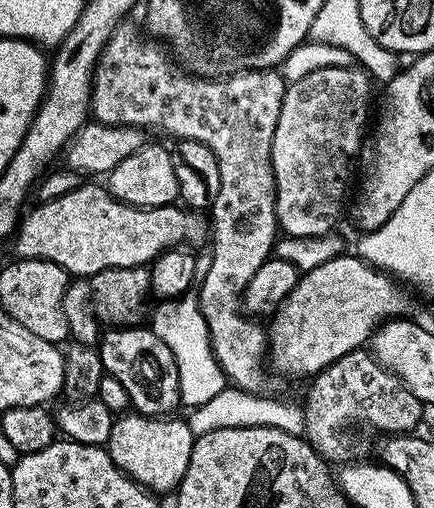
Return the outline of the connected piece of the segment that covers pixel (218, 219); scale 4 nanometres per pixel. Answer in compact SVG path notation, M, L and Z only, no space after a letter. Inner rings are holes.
M125 19L110 35L96 63L92 78L91 116L111 127L138 127L144 131L160 131L177 140L194 140L204 144L215 156L217 189L210 208L210 239L213 239L212 261L202 279L202 310L208 319L212 351L225 378L235 387L252 394L261 394L266 381L268 333L254 319L244 314L240 295L249 288L258 269L273 254L279 234L276 215L276 182L273 175L272 149L274 132L281 116L287 80L276 69L233 72L225 77L193 76L178 71L168 62L167 48L157 40L139 35L142 29Z

